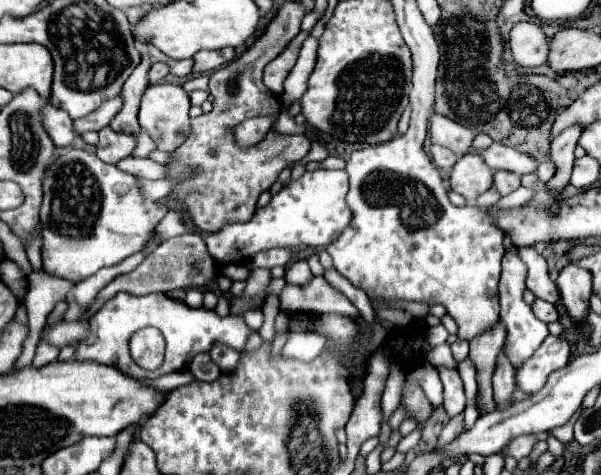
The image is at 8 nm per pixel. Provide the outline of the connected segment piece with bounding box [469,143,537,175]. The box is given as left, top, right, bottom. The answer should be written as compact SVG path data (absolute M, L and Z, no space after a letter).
M491 143L485 151L475 151L471 147L469 153L479 153L491 169L507 169L507 171L513 171L517 175L535 173L535 167L537 167L537 161L533 157L523 155L523 153L515 151L513 147L499 145L499 143Z

